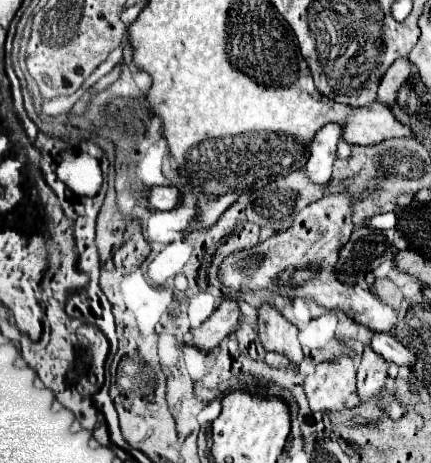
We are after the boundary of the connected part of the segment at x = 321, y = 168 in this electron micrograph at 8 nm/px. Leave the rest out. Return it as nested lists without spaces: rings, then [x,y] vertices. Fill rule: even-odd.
[[[327,124],[313,136],[309,144],[309,160],[303,168],[311,184],[325,186],[331,180],[331,166],[335,162],[335,150],[339,140],[341,140],[341,128],[335,124]]]

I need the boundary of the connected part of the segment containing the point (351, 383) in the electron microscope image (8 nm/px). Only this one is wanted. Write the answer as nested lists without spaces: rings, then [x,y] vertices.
[[[341,356],[331,362],[321,362],[315,372],[303,382],[309,406],[313,412],[331,412],[353,408],[359,404],[353,358]]]

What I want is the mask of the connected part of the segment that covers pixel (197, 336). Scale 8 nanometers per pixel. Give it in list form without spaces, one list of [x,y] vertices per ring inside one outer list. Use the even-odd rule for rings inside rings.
[[[223,300],[221,306],[213,312],[213,316],[209,320],[205,320],[199,328],[191,330],[191,342],[189,344],[197,350],[211,350],[225,336],[229,336],[237,324],[239,324],[237,302]]]

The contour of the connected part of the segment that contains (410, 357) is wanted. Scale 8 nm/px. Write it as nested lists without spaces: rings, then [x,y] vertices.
[[[373,332],[371,336],[371,348],[375,350],[375,354],[379,354],[383,360],[387,360],[389,364],[403,364],[403,366],[411,366],[415,362],[415,354],[411,350],[407,350],[405,346],[401,346],[391,334],[387,332]]]

